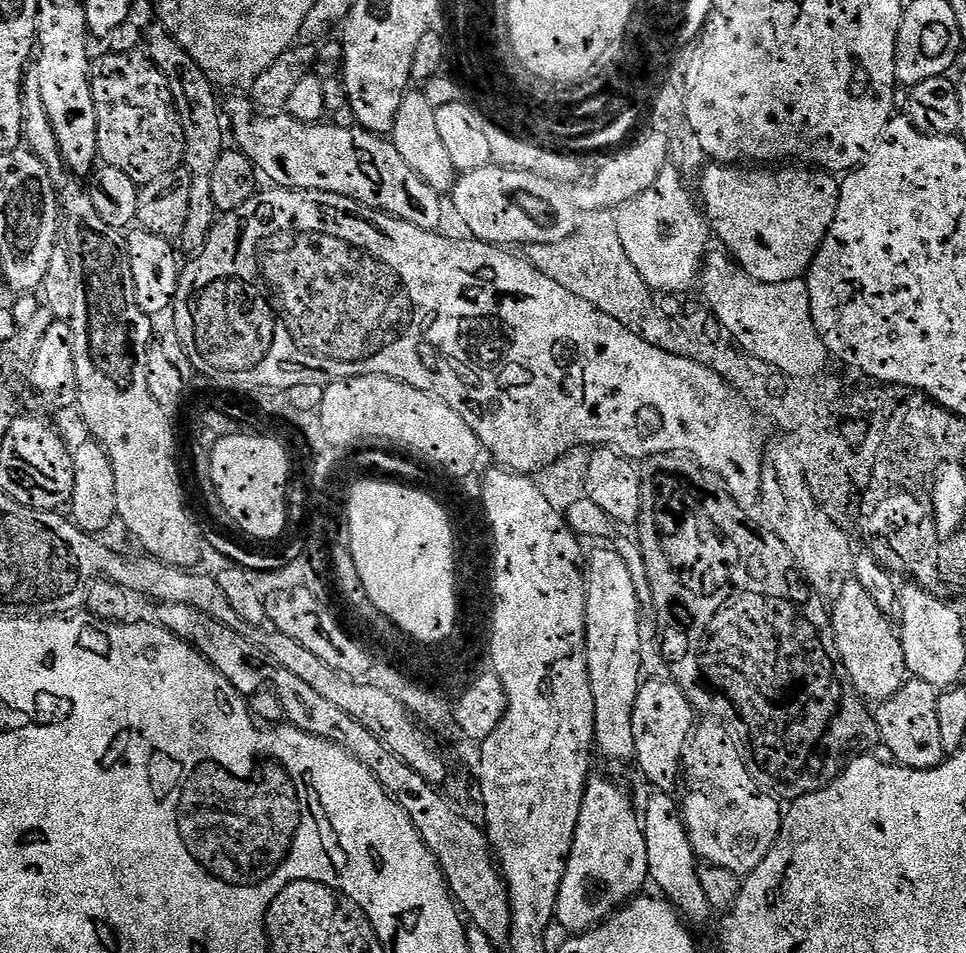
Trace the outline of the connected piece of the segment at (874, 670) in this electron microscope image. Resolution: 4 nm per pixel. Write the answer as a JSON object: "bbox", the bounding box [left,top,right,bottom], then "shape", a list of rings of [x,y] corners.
{"bbox":[830,582,910,702],"shape":[[[857,582],[846,585],[836,605],[831,605],[830,615],[840,657],[857,692],[868,702],[883,702],[898,694],[910,676],[904,647],[893,621],[878,608],[866,589]]]}

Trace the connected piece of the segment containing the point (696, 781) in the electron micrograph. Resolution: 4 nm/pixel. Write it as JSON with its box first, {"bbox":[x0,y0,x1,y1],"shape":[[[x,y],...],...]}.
{"bbox":[682,722,782,874],"shape":[[[704,722],[691,734],[682,763],[682,811],[685,830],[697,857],[704,864],[722,866],[722,870],[734,870],[741,874],[753,872],[766,859],[768,851],[780,839],[782,808],[768,792],[760,789],[758,781],[752,777],[750,769],[744,765],[740,752],[728,741],[728,732],[720,722]]]}

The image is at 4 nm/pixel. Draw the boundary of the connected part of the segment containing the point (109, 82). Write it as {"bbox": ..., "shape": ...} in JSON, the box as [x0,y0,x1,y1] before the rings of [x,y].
{"bbox":[91,51,184,186],"shape":[[[143,51],[118,54],[108,52],[100,61],[91,65],[92,97],[96,111],[96,129],[98,130],[99,159],[107,167],[122,170],[138,186],[170,174],[184,162],[184,127],[180,121],[180,111],[176,109],[170,86],[151,55],[143,56]]]}

